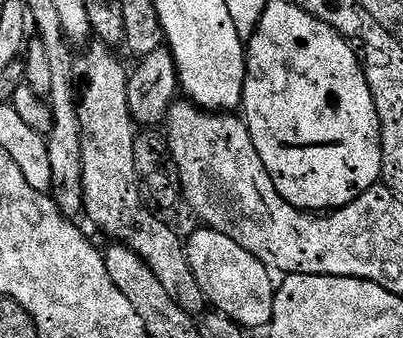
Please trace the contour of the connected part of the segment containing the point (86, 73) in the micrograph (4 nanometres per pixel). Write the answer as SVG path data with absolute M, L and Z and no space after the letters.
M92 41L87 48L87 55L84 58L82 55L75 63L76 75L82 82L79 94L79 115L81 116L81 168L83 169L81 180L86 217L91 217L92 224L100 226L118 245L127 246L133 252L137 252L137 256L141 256L141 260L145 260L145 264L153 268L157 280L165 284L165 292L169 292L169 296L177 300L181 309L192 316L202 315L208 309L209 303L207 297L201 292L201 284L197 284L197 276L193 276L193 268L189 268L184 239L178 238L167 227L170 225L143 203L143 197L139 191L139 181L133 164L133 144L137 127L132 122L129 112L128 67L123 67L122 60L115 55L118 53L112 47L106 46L104 42Z

